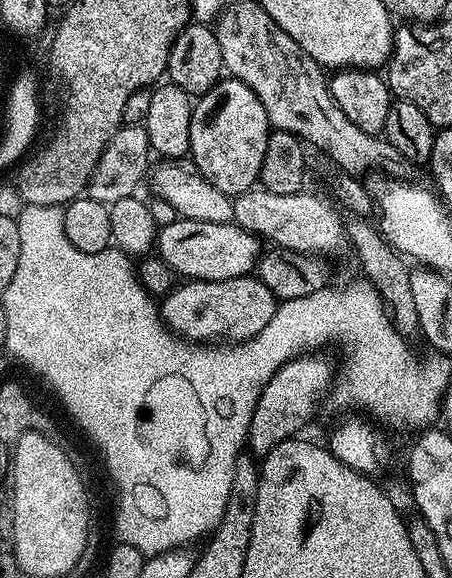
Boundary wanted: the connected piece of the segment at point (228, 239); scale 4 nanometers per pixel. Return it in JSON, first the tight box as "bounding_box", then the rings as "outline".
{"bounding_box":[155,217,263,281],"outline":[[[177,217],[158,230],[155,251],[174,276],[189,281],[227,281],[231,277],[248,275],[256,268],[263,254],[263,243],[258,236],[243,230],[234,222],[212,223]]]}

